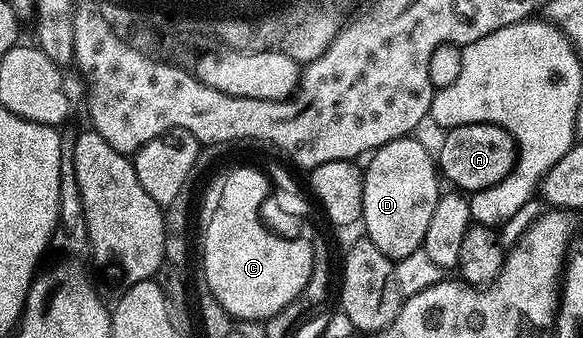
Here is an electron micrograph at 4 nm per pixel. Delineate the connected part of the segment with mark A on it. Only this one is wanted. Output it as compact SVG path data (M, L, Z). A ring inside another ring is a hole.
M473 123L472 125L460 125L451 127L446 132L444 143L436 154L436 167L441 178L450 182L451 188L462 193L483 191L508 177L508 173L514 169L514 161L518 157L518 148L514 138L503 127L497 127L491 123Z

